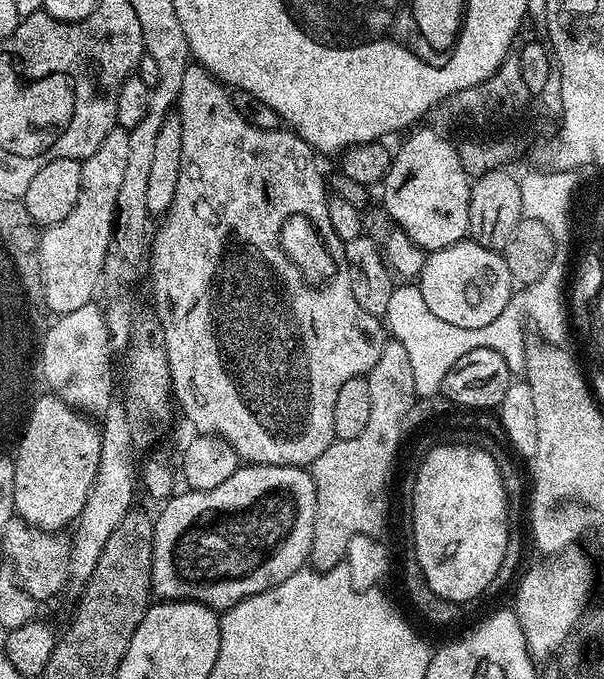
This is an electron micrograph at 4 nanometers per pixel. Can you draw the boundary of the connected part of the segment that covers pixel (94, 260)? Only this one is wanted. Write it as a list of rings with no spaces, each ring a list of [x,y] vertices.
[[[117,126],[111,134],[82,161],[82,186],[78,202],[70,210],[69,220],[52,229],[44,238],[43,259],[45,284],[52,308],[74,311],[93,303],[100,286],[102,262],[112,241],[112,224],[116,221],[116,203],[122,177],[126,174],[126,161],[130,155],[130,138],[125,129]]]

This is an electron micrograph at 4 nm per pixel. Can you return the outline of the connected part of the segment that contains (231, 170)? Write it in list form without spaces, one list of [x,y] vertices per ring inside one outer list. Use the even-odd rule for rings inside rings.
[[[195,62],[189,63],[186,75],[182,77],[182,94],[176,99],[175,111],[178,113],[178,119],[182,126],[182,174],[178,174],[178,190],[174,190],[174,202],[169,206],[168,211],[163,215],[164,225],[159,225],[155,231],[152,240],[152,249],[150,255],[150,284],[152,280],[152,300],[156,303],[156,316],[160,319],[160,328],[164,331],[164,340],[162,339],[162,347],[165,354],[168,355],[168,378],[172,382],[171,395],[174,397],[175,403],[184,411],[184,416],[190,423],[196,427],[197,433],[205,436],[221,436],[226,442],[230,442],[230,446],[234,446],[234,450],[240,455],[241,461],[250,464],[269,464],[270,466],[290,466],[291,468],[299,468],[301,466],[311,466],[314,458],[318,458],[318,454],[322,454],[322,450],[326,450],[336,439],[334,434],[334,402],[338,399],[338,389],[346,382],[350,382],[350,378],[355,376],[367,377],[368,372],[374,366],[374,362],[378,362],[378,358],[384,349],[384,341],[386,339],[386,328],[377,317],[371,316],[366,310],[362,310],[362,306],[358,306],[358,302],[352,293],[352,285],[347,279],[335,282],[325,283],[323,286],[317,286],[308,280],[302,278],[301,273],[297,271],[295,265],[289,263],[288,256],[280,244],[280,231],[283,224],[291,216],[304,216],[313,227],[319,232],[320,237],[325,242],[336,240],[334,234],[334,226],[330,226],[330,214],[328,213],[329,193],[326,191],[326,180],[322,175],[320,177],[320,168],[316,165],[318,159],[317,153],[307,144],[301,136],[297,136],[291,130],[258,130],[258,126],[254,126],[250,122],[246,122],[246,118],[242,118],[242,114],[238,114],[238,110],[232,101],[232,92],[225,85],[221,84],[215,76],[212,76],[207,69],[201,64]]]

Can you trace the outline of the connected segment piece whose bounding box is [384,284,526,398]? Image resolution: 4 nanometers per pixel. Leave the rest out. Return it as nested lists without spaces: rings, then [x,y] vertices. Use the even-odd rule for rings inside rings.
[[[400,284],[393,287],[384,320],[391,337],[402,342],[402,346],[406,349],[406,354],[409,355],[410,366],[413,367],[414,392],[417,397],[437,395],[440,392],[442,378],[446,376],[460,358],[470,353],[471,350],[492,349],[501,354],[506,361],[507,368],[510,369],[514,376],[520,376],[524,373],[526,338],[523,331],[526,326],[525,320],[508,320],[508,332],[488,332],[488,328],[496,328],[495,320],[482,327],[451,325],[450,322],[445,322],[442,318],[437,318],[430,312],[420,287],[416,284]],[[500,340],[504,340],[504,344],[508,344],[508,340],[516,340],[516,348],[512,348],[512,344],[508,344],[508,348],[500,348]]]

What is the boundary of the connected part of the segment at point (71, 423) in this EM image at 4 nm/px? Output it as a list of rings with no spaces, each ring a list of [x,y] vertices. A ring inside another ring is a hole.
[[[53,394],[37,395],[31,401],[31,415],[20,434],[14,466],[14,512],[19,519],[48,531],[64,530],[68,523],[79,520],[86,506],[87,496],[98,474],[99,455],[102,453],[101,429],[91,424],[89,417],[77,411]]]

